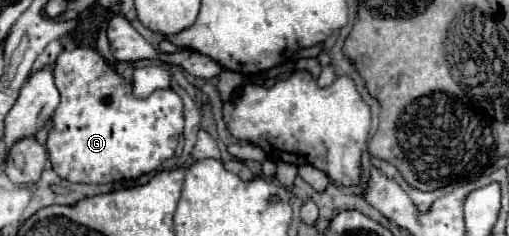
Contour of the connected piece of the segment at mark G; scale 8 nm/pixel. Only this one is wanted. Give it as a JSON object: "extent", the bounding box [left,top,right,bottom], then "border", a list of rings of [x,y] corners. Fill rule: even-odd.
{"extent":[47,47,183,183],"border":[[[75,47],[71,51],[63,51],[53,67],[53,75],[55,75],[55,85],[61,93],[61,103],[53,113],[53,127],[49,131],[49,139],[47,139],[47,151],[49,151],[49,159],[53,165],[53,171],[71,183],[115,183],[115,181],[129,181],[129,179],[137,179],[143,173],[155,171],[161,163],[165,163],[167,159],[171,159],[175,155],[177,143],[179,143],[179,135],[183,133],[183,101],[181,97],[173,91],[173,89],[159,89],[155,91],[151,97],[147,99],[139,99],[133,95],[133,85],[129,81],[125,81],[103,57],[97,49],[93,47]]]}

